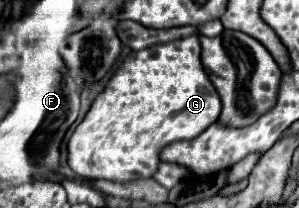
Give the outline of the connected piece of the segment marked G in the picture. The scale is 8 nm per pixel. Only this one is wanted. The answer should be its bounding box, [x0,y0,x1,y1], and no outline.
[69,36,221,182]

